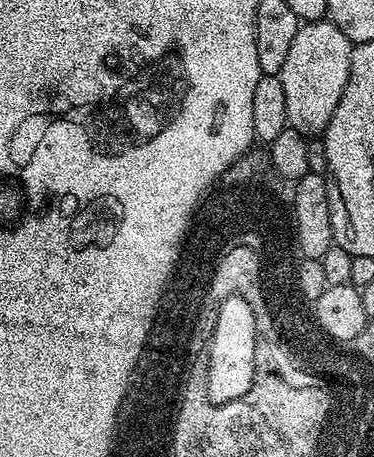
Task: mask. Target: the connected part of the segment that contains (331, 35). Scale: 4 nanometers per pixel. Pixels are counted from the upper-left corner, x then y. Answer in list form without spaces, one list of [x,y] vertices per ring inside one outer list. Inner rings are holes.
[[[327,18],[301,23],[279,75],[282,90],[286,93],[288,127],[298,130],[305,138],[323,137],[330,118],[334,118],[334,110],[338,110],[338,98],[342,98],[342,90],[346,90],[350,78],[353,47],[346,34],[342,34],[342,30]]]

